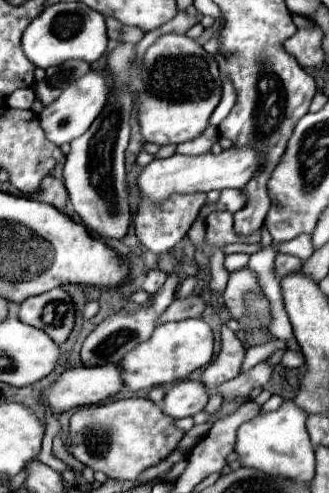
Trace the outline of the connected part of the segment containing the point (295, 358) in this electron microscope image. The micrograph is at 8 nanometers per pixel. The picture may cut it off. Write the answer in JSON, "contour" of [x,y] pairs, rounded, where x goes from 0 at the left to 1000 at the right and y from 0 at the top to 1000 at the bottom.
{"contour":[[[869,710],[857,726],[857,740],[872,746],[909,746],[924,736],[924,722],[912,712]]]}

